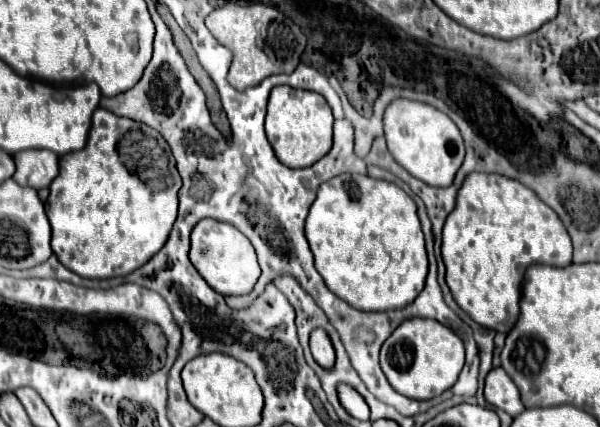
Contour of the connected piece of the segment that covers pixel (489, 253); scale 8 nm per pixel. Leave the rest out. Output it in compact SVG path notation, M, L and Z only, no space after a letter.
M471 173L443 227L443 263L455 303L479 325L509 333L519 319L525 269L533 263L567 267L573 259L571 237L559 215L515 179Z

